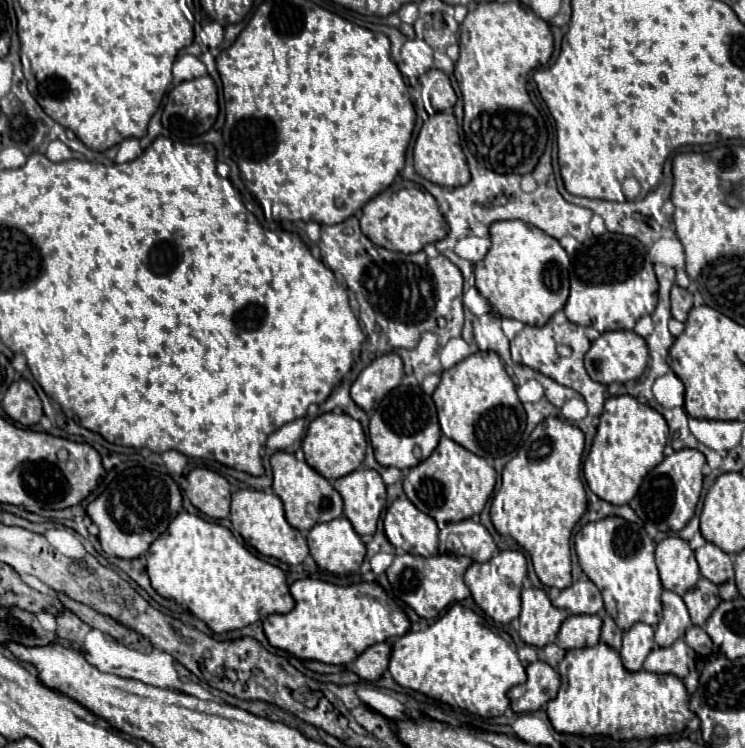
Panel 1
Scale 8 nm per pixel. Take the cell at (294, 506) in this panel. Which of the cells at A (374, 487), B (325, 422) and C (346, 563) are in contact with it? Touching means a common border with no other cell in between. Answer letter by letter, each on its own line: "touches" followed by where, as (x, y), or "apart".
A: touches (339, 495)
B: touches (315, 469)
C: touches (323, 522)

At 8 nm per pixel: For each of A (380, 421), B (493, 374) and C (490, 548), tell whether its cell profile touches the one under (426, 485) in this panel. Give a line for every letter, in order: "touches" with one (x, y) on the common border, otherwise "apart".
A: touches (435, 446)
B: touches (466, 449)
C: touches (462, 519)

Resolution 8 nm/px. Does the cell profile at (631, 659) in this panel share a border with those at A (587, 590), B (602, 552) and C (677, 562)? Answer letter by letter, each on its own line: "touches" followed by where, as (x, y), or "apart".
A: apart
B: touches (639, 621)
C: apart

